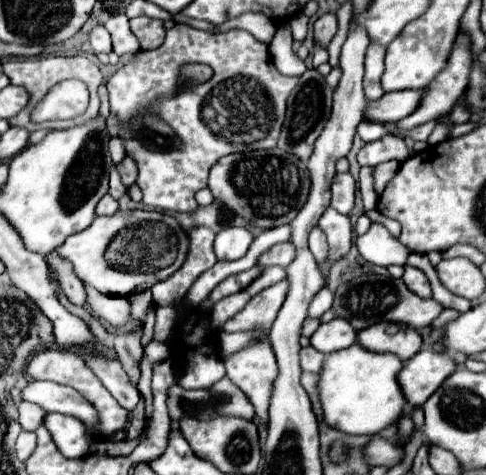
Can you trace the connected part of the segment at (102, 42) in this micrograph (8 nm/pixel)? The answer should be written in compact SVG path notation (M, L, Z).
M96 25L96 27L88 33L88 41L90 41L94 53L110 53L110 51L112 51L110 33L108 33L102 25Z

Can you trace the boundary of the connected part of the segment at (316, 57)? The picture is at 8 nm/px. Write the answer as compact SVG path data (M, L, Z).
M314 42L313 52L312 52L313 68L317 69L318 66L328 61L329 61L329 54L327 49L320 47L316 42Z

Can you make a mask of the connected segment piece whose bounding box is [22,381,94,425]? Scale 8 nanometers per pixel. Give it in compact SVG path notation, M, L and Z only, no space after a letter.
M30 381L22 391L22 399L40 405L48 413L66 413L78 417L84 425L94 423L94 407L90 407L90 403L72 387L52 381Z

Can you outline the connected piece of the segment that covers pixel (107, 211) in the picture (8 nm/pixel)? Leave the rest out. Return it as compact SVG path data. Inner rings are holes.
M104 195L96 207L96 215L114 215L116 211L118 211L118 201L110 199L110 195Z

